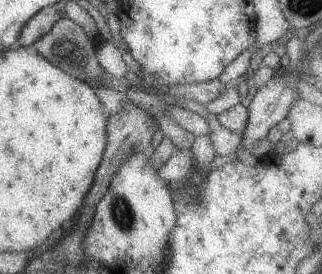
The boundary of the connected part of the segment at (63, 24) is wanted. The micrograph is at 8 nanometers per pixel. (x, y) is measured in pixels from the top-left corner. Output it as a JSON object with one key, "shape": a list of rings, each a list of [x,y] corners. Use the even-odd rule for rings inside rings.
{"shape":[[[63,16],[55,21],[55,24],[43,35],[41,38],[32,42],[26,49],[29,52],[37,53],[39,56],[48,60],[53,66],[57,68],[61,68],[63,72],[69,72],[71,76],[79,76],[82,81],[97,81],[100,78],[103,70],[100,67],[100,64],[97,62],[95,57],[95,53],[93,48],[95,46],[95,41],[89,39],[85,35],[85,31],[77,25],[74,21],[71,21],[68,16]],[[79,46],[83,50],[83,58],[84,61],[87,62],[85,68],[69,68],[67,66],[67,62],[65,62],[65,56],[67,56],[67,52],[69,52],[69,48],[71,51],[74,48]]]}

